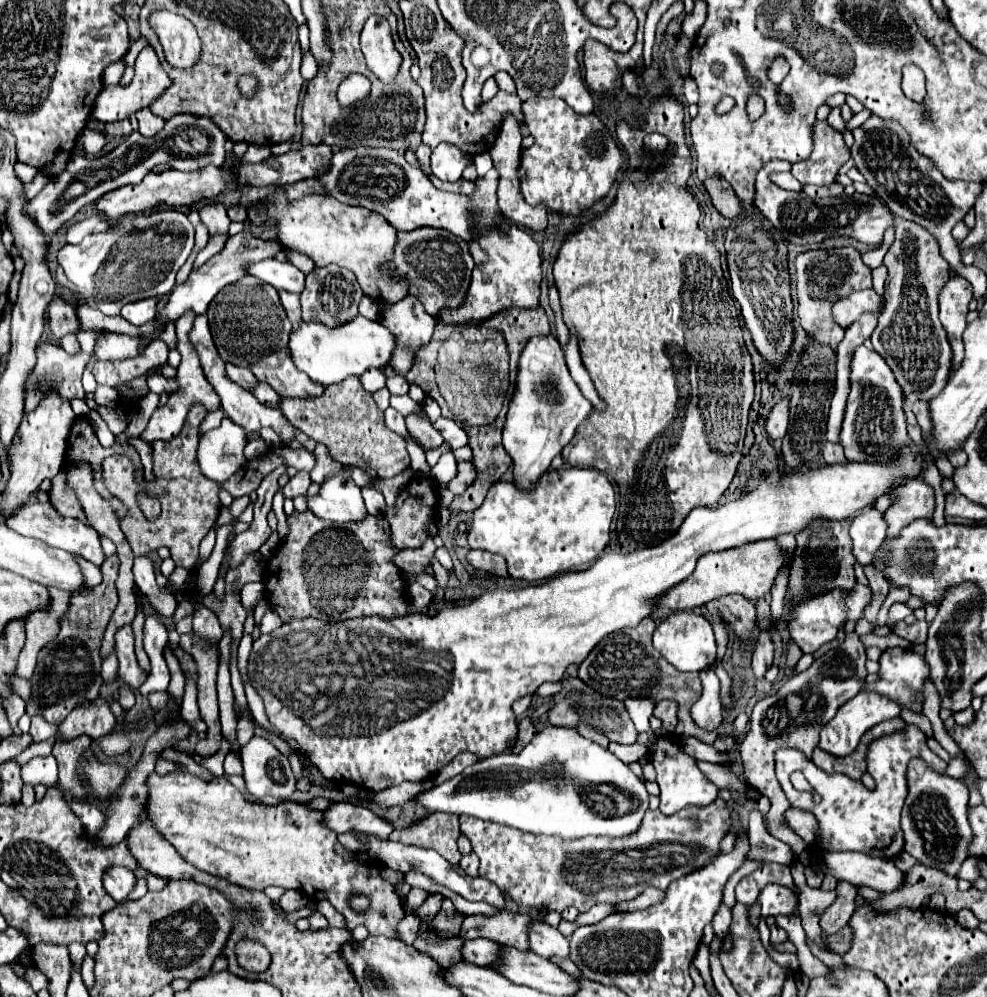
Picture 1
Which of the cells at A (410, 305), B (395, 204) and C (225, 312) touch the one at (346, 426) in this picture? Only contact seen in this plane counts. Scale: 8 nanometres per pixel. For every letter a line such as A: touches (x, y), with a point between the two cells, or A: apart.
A: apart
B: apart
C: touches (306, 396)

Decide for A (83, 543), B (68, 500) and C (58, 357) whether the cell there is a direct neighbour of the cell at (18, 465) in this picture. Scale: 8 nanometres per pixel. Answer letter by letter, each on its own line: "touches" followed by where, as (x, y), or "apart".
A: touches (15, 509)
B: touches (58, 472)
C: touches (44, 396)

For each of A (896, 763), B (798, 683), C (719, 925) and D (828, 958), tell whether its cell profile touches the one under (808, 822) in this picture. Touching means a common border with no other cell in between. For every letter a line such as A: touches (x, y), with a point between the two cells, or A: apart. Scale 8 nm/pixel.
A: touches (814, 817)
B: touches (794, 830)
C: apart
D: apart

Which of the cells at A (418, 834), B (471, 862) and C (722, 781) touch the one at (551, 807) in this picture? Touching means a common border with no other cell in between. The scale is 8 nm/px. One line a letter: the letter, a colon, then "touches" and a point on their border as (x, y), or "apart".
A: touches (440, 812)
B: apart
C: apart

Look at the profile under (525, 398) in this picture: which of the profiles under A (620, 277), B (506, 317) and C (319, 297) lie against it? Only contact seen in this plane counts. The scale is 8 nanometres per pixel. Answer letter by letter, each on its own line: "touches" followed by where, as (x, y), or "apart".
A: touches (576, 430)
B: touches (531, 337)
C: apart

